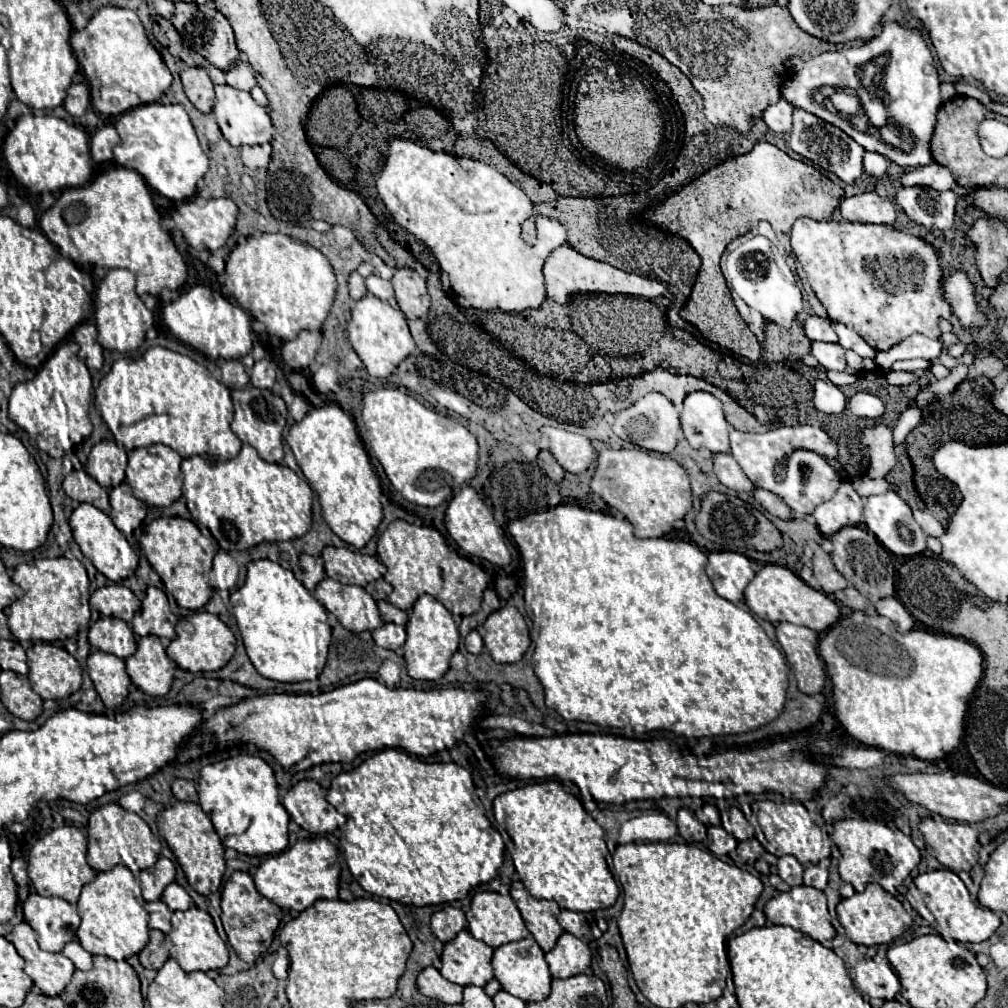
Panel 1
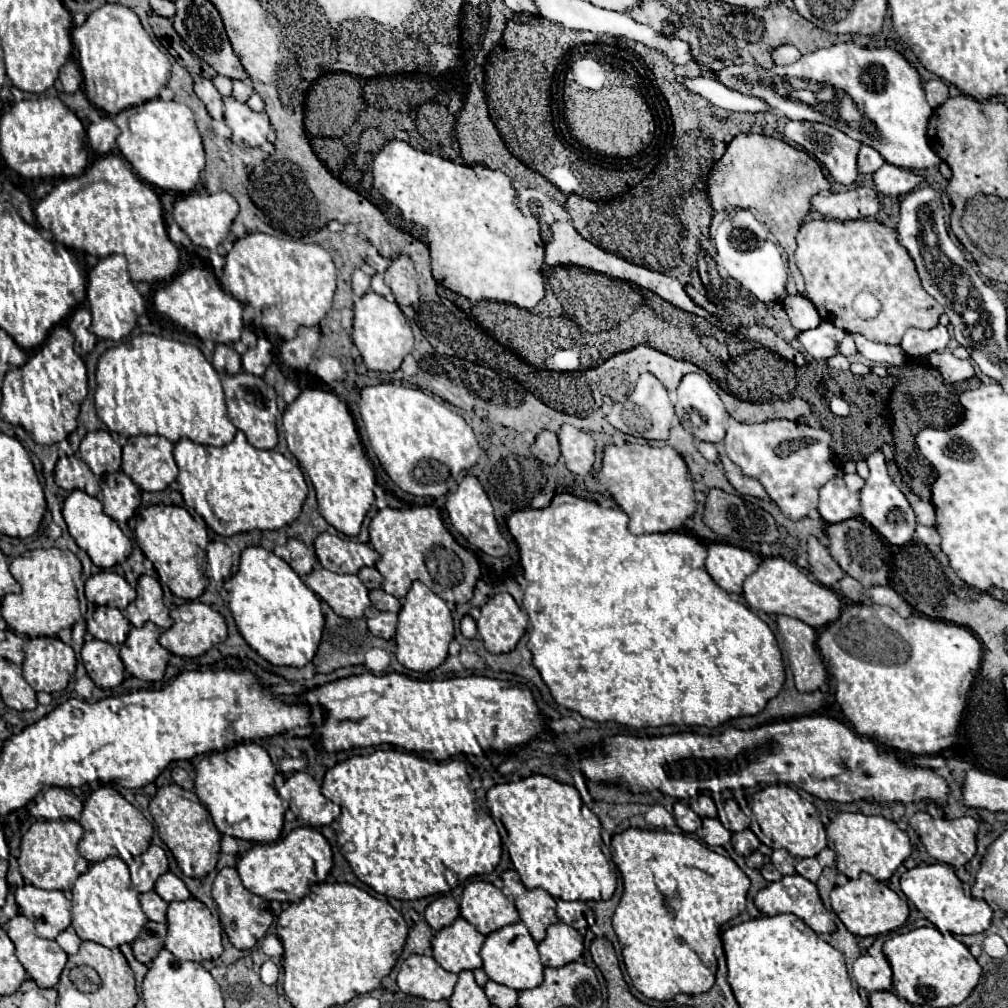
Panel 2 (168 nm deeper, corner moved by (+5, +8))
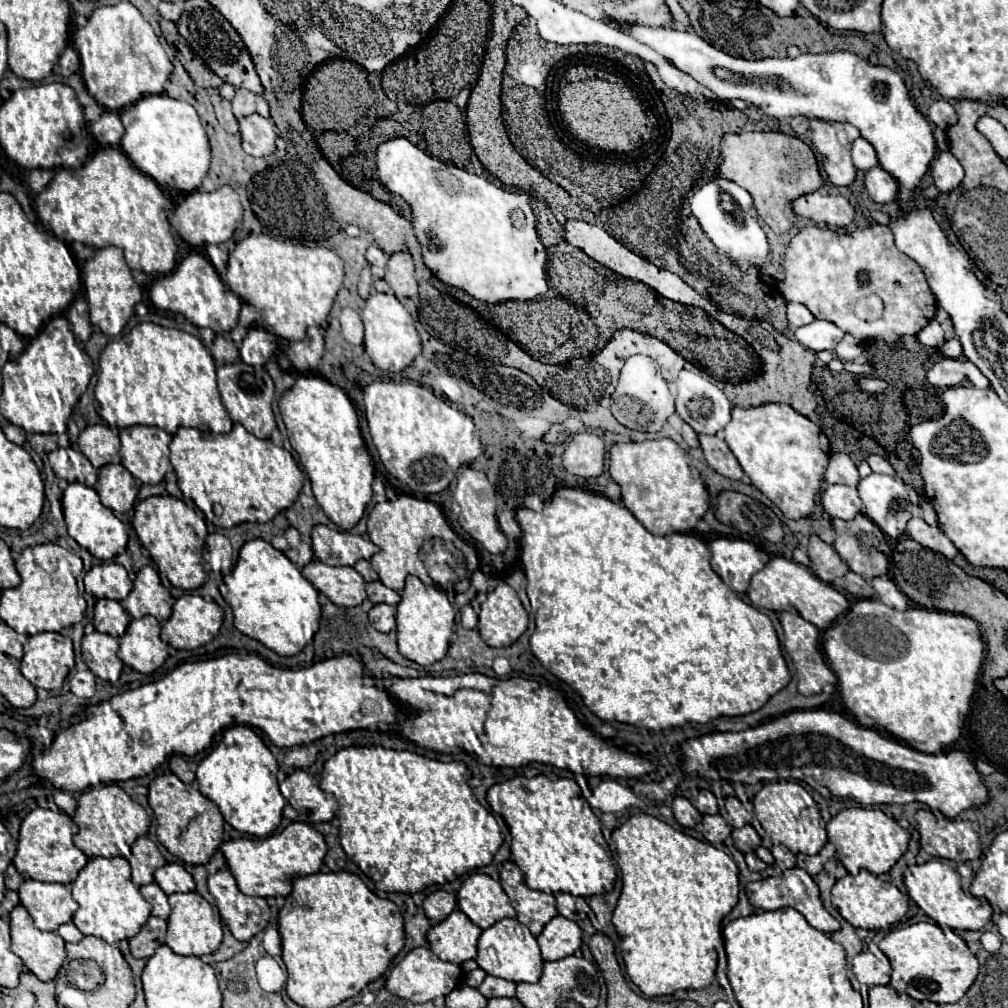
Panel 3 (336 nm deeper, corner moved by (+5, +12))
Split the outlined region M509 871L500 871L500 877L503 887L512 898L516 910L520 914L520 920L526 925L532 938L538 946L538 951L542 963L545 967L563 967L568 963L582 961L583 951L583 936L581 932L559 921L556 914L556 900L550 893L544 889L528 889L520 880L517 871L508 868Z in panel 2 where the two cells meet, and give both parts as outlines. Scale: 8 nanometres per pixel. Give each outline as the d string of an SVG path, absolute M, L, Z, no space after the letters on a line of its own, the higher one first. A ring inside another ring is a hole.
M500 871L503 887L512 898L520 920L526 925L535 943L541 943L546 937L550 925L559 922L556 914L556 900L544 889L528 889L520 880L517 871Z
M559 921L546 931L546 937L537 943L542 963L545 967L563 967L568 963L582 961L583 933Z

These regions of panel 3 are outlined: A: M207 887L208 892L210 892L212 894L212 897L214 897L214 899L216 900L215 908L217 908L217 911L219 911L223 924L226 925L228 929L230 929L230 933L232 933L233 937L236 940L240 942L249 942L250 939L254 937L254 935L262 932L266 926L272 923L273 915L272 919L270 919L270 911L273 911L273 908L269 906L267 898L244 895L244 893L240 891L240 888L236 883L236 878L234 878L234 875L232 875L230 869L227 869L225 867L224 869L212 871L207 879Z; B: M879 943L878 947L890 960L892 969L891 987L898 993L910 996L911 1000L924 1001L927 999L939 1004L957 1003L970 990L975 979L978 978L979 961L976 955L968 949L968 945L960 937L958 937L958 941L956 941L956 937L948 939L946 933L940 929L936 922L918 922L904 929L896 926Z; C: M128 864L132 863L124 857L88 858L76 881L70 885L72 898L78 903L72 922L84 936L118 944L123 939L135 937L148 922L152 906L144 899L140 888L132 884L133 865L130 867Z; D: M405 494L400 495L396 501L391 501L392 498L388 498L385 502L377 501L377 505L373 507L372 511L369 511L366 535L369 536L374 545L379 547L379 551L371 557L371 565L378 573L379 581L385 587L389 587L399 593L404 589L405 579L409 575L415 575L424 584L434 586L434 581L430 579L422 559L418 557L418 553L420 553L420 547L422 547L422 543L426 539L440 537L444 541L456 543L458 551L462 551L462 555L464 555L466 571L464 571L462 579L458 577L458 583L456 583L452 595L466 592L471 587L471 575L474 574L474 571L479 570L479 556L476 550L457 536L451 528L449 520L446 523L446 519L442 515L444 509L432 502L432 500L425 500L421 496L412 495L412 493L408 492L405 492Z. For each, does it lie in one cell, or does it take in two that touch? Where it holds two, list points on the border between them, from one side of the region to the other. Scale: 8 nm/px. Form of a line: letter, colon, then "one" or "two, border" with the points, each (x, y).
A: one
B: one
C: one
D: one

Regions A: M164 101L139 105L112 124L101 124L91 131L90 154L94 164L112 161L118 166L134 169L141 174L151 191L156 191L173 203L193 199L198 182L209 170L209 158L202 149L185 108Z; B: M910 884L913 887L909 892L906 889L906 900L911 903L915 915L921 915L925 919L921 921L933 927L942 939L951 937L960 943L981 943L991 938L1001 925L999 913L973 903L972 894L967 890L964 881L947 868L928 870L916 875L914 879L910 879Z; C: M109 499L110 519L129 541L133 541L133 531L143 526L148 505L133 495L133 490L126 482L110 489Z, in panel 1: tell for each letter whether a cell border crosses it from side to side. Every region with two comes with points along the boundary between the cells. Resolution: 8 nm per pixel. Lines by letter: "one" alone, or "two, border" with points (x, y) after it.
A: two, border (113, 123), (120, 139), (112, 149), (114, 159)
B: one
C: one

